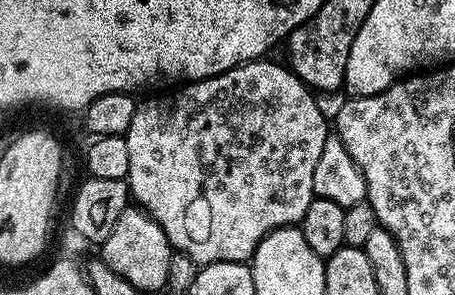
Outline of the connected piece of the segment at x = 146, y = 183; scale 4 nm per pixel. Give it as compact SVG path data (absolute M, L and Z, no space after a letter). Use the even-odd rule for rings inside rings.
M257 60L255 62L244 62L240 66L230 68L226 72L222 72L213 78L201 78L199 82L190 82L181 85L173 94L160 94L157 98L148 98L145 102L141 101L134 112L134 120L130 120L130 128L128 133L124 135L126 140L126 149L130 152L130 172L127 176L128 192L131 201L139 206L141 210L148 213L158 225L162 228L162 232L166 232L166 236L170 240L173 251L185 254L194 259L197 264L207 264L209 262L243 262L247 263L251 259L252 253L258 248L261 240L267 236L271 230L277 230L280 226L295 226L300 223L302 216L306 216L306 208L310 208L314 197L312 189L314 188L314 168L318 165L318 156L322 156L322 144L326 144L326 140L330 136L330 122L324 117L324 113L318 108L316 103L317 95L309 88L309 86L296 75L295 72L287 65L279 66L276 62L268 62L269 60Z

